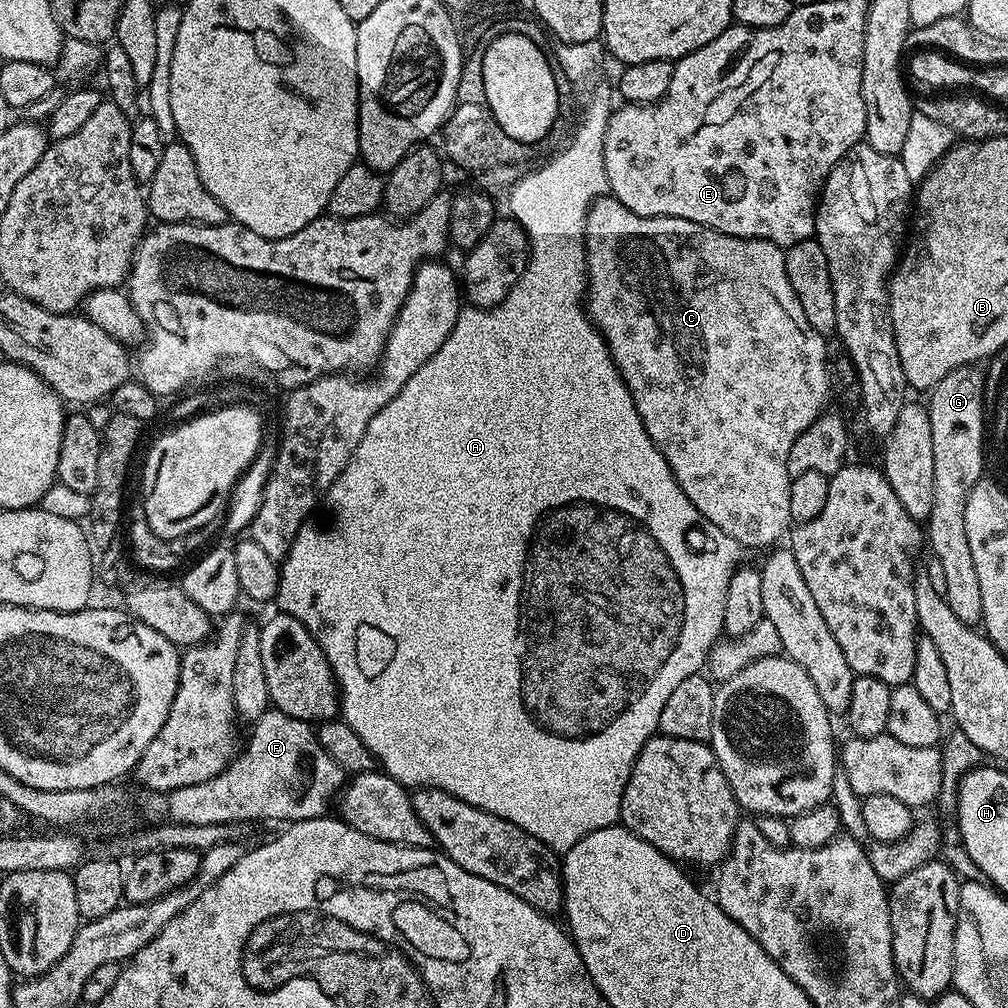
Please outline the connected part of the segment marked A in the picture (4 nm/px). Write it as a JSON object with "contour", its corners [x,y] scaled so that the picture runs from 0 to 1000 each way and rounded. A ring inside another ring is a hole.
{"contour":[[[589,39],[589,40],[586,40],[586,41],[585,41],[585,42],[565,42],[565,43],[564,43],[564,44],[557,44],[557,43],[553,43],[553,44],[552,44],[552,45],[551,45],[551,47],[552,47],[552,56],[551,56],[551,52],[550,52],[550,60],[551,60],[551,63],[552,63],[552,63],[553,63],[553,64],[554,64],[554,67],[555,67],[555,70],[556,70],[556,71],[557,71],[557,72],[558,72],[558,75],[559,75],[559,71],[558,71],[558,70],[560,70],[560,75],[561,75],[561,77],[562,77],[562,78],[563,78],[563,79],[564,79],[564,81],[565,81],[565,82],[567,82],[567,83],[568,83],[568,85],[569,85],[569,86],[571,86],[571,91],[572,91],[572,93],[573,93],[573,94],[575,94],[575,120],[573,120],[573,121],[572,121],[572,123],[571,123],[571,128],[569,128],[569,129],[568,129],[568,131],[567,131],[567,140],[565,140],[565,141],[564,141],[564,143],[563,143],[563,144],[562,144],[562,145],[561,145],[561,147],[560,147],[560,148],[558,148],[558,149],[557,149],[557,151],[556,151],[556,152],[554,152],[554,153],[553,153],[553,155],[548,155],[548,156],[546,156],[546,157],[545,157],[545,159],[544,159],[544,160],[542,160],[542,161],[541,161],[541,163],[540,163],[540,164],[538,164],[538,165],[537,165],[537,167],[532,167],[532,168],[530,168],[530,169],[529,169],[529,171],[524,171],[524,172],[522,172],[522,173],[521,173],[521,175],[520,175],[520,172],[519,172],[519,174],[517,174],[517,175],[516,175],[516,176],[515,176],[515,178],[513,178],[513,179],[512,179],[512,180],[511,180],[511,182],[509,182],[509,183],[508,183],[508,184],[507,184],[507,186],[505,186],[505,187],[508,187],[508,186],[509,186],[509,187],[508,187],[508,188],[506,188],[506,188],[505,188],[505,190],[504,190],[504,206],[505,206],[505,208],[506,208],[506,209],[508,209],[508,210],[505,210],[505,211],[506,211],[506,214],[507,214],[507,217],[509,217],[509,218],[512,218],[512,219],[513,219],[513,220],[515,220],[515,221],[516,221],[516,223],[517,223],[517,224],[518,224],[518,228],[519,228],[519,229],[520,229],[520,231],[522,231],[522,232],[523,232],[523,234],[524,234],[524,263],[523,263],[523,264],[521,264],[521,266],[520,266],[520,271],[519,271],[519,272],[518,272],[518,276],[514,276],[514,280],[513,280],[513,281],[512,281],[512,283],[511,283],[511,284],[509,284],[509,285],[508,285],[508,287],[507,287],[507,288],[506,288],[506,292],[505,292],[505,293],[504,293],[504,295],[503,295],[503,296],[501,296],[501,298],[499,298],[499,299],[498,299],[498,300],[494,300],[494,301],[493,301],[493,302],[492,302],[492,303],[490,303],[490,304],[489,304],[489,306],[469,306],[469,305],[467,305],[467,304],[460,304],[460,305],[457,305],[457,308],[456,308],[456,311],[455,311],[455,312],[454,312],[454,319],[450,319],[450,327],[446,327],[446,335],[442,335],[442,339],[438,339],[438,347],[435,347],[435,348],[434,348],[434,349],[433,349],[433,350],[432,350],[432,351],[430,351],[430,353],[428,353],[428,354],[427,354],[427,355],[426,355],[426,357],[425,357],[425,360],[424,360],[424,362],[423,362],[423,367],[418,367],[418,368],[415,368],[415,369],[412,369],[412,370],[411,370],[411,372],[410,372],[410,373],[409,373],[409,374],[408,374],[408,375],[407,375],[407,379],[403,379],[403,380],[402,380],[402,381],[401,381],[401,382],[400,382],[400,383],[399,383],[399,387],[395,387],[395,391],[391,391],[391,395],[390,395],[390,396],[389,396],[389,398],[387,398],[387,400],[385,400],[385,401],[384,401],[384,402],[383,402],[383,403],[379,403],[379,407],[375,407],[375,411],[371,411],[371,415],[367,415],[367,423],[363,423],[363,431],[359,431],[359,438],[355,438],[355,446],[351,446],[351,450],[350,450],[350,451],[349,451],[349,453],[348,453],[348,454],[347,454],[347,458],[343,458],[343,462],[342,462],[342,463],[341,463],[341,465],[340,465],[340,466],[339,466],[339,470],[335,470],[335,474],[331,474],[331,478],[330,478],[330,479],[329,479],[329,481],[328,481],[328,482],[326,482],[326,483],[325,483],[325,489],[323,489],[323,491],[321,491],[321,495],[320,495],[320,497],[319,497],[319,503],[318,503],[318,504],[317,504],[317,505],[316,505],[316,508],[315,508],[315,511],[314,511],[314,512],[313,512],[313,513],[313,513],[313,515],[311,515],[311,516],[310,516],[310,517],[309,517],[309,518],[307,518],[307,519],[305,519],[305,520],[302,520],[302,521],[301,521],[301,522],[299,522],[299,523],[298,523],[298,525],[297,525],[297,526],[296,526],[296,530],[295,530],[295,531],[294,531],[294,533],[293,533],[293,534],[292,534],[292,538],[291,538],[291,539],[290,539],[290,541],[289,541],[289,542],[288,542],[288,546],[287,546],[287,547],[286,547],[286,550],[285,550],[285,552],[283,552],[283,553],[282,553],[282,555],[281,555],[281,557],[280,557],[280,559],[279,559],[279,560],[278,560],[278,580],[277,580],[277,581],[276,581],[276,585],[275,585],[275,586],[274,586],[274,594],[273,594],[273,598],[274,598],[274,599],[275,599],[275,600],[277,600],[277,599],[278,599],[278,601],[276,601],[276,603],[277,603],[277,606],[278,606],[278,607],[283,607],[283,608],[284,608],[284,609],[288,609],[288,610],[289,610],[289,611],[291,611],[291,612],[292,612],[292,613],[296,613],[296,617],[300,617],[300,621],[304,621],[304,625],[308,625],[308,629],[309,629],[309,630],[310,630],[310,631],[311,631],[311,633],[312,633],[312,634],[313,634],[313,636],[314,636],[314,637],[315,637],[315,641],[319,641],[319,645],[320,645],[320,646],[321,646],[321,648],[322,648],[322,649],[323,649],[323,653],[324,653],[324,654],[325,654],[325,656],[326,656],[326,657],[327,657],[327,661],[328,661],[328,662],[329,662],[329,668],[331,668],[331,669],[332,669],[332,670],[333,670],[333,682],[334,682],[334,683],[336,683],[336,685],[337,685],[337,705],[336,705],[336,709],[337,709],[337,710],[338,710],[338,711],[339,711],[339,713],[340,713],[340,714],[342,714],[342,715],[343,715],[343,716],[344,716],[344,717],[345,717],[345,719],[346,719],[346,720],[347,720],[347,724],[351,724],[351,728],[355,728],[355,732],[359,732],[359,736],[360,736],[360,737],[361,737],[361,738],[362,738],[362,740],[364,740],[364,742],[366,742],[366,744],[368,744],[368,745],[369,745],[369,749],[370,749],[370,751],[372,751],[372,753],[373,753],[373,754],[374,754],[374,755],[375,755],[375,758],[376,758],[376,761],[377,761],[377,762],[378,762],[378,763],[380,763],[380,765],[382,765],[382,766],[384,766],[384,767],[385,767],[385,769],[386,769],[386,770],[389,770],[389,771],[391,771],[391,772],[392,772],[392,774],[394,774],[394,776],[396,776],[396,778],[399,778],[399,779],[401,779],[401,781],[402,781],[402,782],[404,782],[404,783],[406,783],[406,784],[412,784],[412,783],[414,783],[414,782],[438,782],[438,783],[438,783],[438,784],[442,784],[442,785],[443,785],[443,786],[445,786],[445,787],[446,787],[446,788],[450,788],[450,792],[458,792],[458,796],[466,796],[466,800],[470,800],[470,801],[471,801],[471,802],[477,802],[477,803],[478,803],[478,804],[482,804],[482,805],[483,805],[483,806],[485,806],[485,807],[486,807],[486,808],[490,808],[490,809],[491,809],[491,810],[493,810],[493,811],[494,811],[494,812],[498,812],[498,813],[499,813],[499,813],[505,813],[505,814],[506,814],[506,815],[510,815],[510,816],[511,816],[511,817],[513,817],[513,819],[515,819],[515,821],[521,821],[521,822],[522,822],[522,823],[523,823],[523,824],[524,824],[524,825],[525,825],[525,826],[526,826],[526,827],[530,827],[530,831],[534,831],[534,832],[535,832],[535,833],[536,833],[536,834],[538,834],[538,836],[539,836],[539,837],[541,837],[541,838],[542,838],[542,839],[546,839],[546,840],[547,840],[547,841],[548,841],[548,843],[549,843],[549,845],[551,845],[551,846],[553,846],[553,847],[559,847],[559,846],[562,846],[562,845],[564,845],[564,843],[566,843],[566,842],[567,842],[567,841],[568,841],[568,840],[569,840],[569,839],[570,839],[570,838],[571,838],[571,837],[572,837],[572,835],[573,835],[573,834],[575,834],[575,832],[577,832],[577,831],[578,831],[578,829],[580,829],[580,828],[581,828],[581,827],[585,827],[585,826],[586,826],[586,825],[588,825],[588,824],[589,824],[589,823],[597,823],[597,822],[598,822],[598,821],[606,821],[606,820],[608,820],[608,818],[610,818],[610,817],[611,817],[611,816],[612,816],[612,814],[614,814],[614,813],[615,813],[615,801],[616,801],[616,800],[617,800],[617,788],[618,788],[618,787],[619,787],[619,785],[620,785],[620,784],[621,784],[621,776],[622,776],[622,775],[623,775],[623,773],[624,773],[624,772],[625,772],[625,768],[626,768],[626,767],[627,767],[627,761],[628,761],[628,760],[629,760],[629,756],[630,756],[630,755],[631,755],[631,753],[632,753],[632,752],[633,752],[633,748],[634,748],[634,747],[635,747],[635,745],[636,745],[636,744],[637,744],[637,740],[638,740],[638,739],[639,739],[639,737],[641,737],[641,735],[643,735],[643,733],[645,733],[645,731],[647,731],[647,730],[650,730],[650,729],[652,729],[652,726],[653,726],[653,723],[654,723],[654,721],[655,721],[655,709],[656,709],[656,708],[657,708],[657,700],[661,700],[661,692],[665,692],[665,688],[669,688],[669,685],[670,685],[670,683],[671,683],[671,682],[672,682],[672,681],[673,681],[673,680],[675,680],[675,679],[676,679],[676,677],[678,677],[678,676],[679,676],[679,674],[680,674],[680,673],[685,673],[685,672],[686,672],[686,671],[687,671],[687,670],[688,670],[688,669],[690,669],[690,668],[693,668],[693,667],[694,667],[694,666],[695,666],[695,663],[696,663],[696,660],[697,660],[697,659],[698,659],[698,658],[699,658],[699,656],[701,656],[701,654],[702,654],[702,644],[703,644],[703,643],[705,643],[705,642],[706,642],[706,640],[707,640],[707,639],[709,639],[709,638],[710,638],[710,636],[711,636],[711,634],[712,634],[712,629],[714,629],[714,628],[717,628],[717,627],[718,627],[718,598],[719,598],[719,597],[720,597],[720,585],[721,585],[721,584],[722,584],[722,582],[723,582],[723,581],[724,581],[724,573],[725,573],[725,572],[726,572],[726,570],[727,570],[727,569],[728,569],[728,568],[730,568],[730,565],[731,565],[731,563],[732,563],[732,561],[733,561],[733,560],[734,560],[734,559],[735,559],[735,556],[734,556],[734,552],[733,552],[733,550],[732,550],[732,549],[730,549],[730,547],[732,547],[732,541],[731,541],[731,538],[730,538],[730,536],[729,536],[729,535],[728,535],[728,534],[724,534],[724,533],[723,533],[723,532],[721,532],[721,531],[720,531],[720,530],[716,530],[716,526],[715,526],[715,525],[714,525],[714,524],[713,524],[713,523],[712,523],[712,522],[708,522],[708,518],[704,518],[704,517],[703,517],[703,516],[702,516],[702,515],[701,515],[701,514],[699,514],[699,512],[697,512],[697,510],[695,510],[695,508],[694,508],[694,507],[692,507],[692,506],[691,506],[691,505],[690,505],[690,503],[689,503],[689,502],[688,502],[688,498],[685,498],[685,494],[681,494],[681,490],[680,490],[680,489],[679,489],[679,487],[678,487],[678,486],[677,486],[677,482],[673,482],[673,478],[672,478],[672,477],[671,477],[671,475],[670,475],[670,474],[669,474],[669,470],[668,470],[668,469],[667,469],[667,467],[666,467],[666,466],[665,466],[665,462],[664,462],[664,461],[663,461],[663,459],[662,459],[662,458],[661,458],[661,454],[657,454],[657,450],[656,450],[656,449],[655,449],[655,448],[654,448],[654,447],[653,447],[653,445],[651,445],[651,443],[650,443],[650,442],[649,442],[649,438],[648,438],[648,438],[647,438],[647,436],[646,436],[646,435],[645,435],[645,431],[641,431],[641,427],[640,427],[640,426],[639,426],[639,424],[638,424],[638,423],[637,423],[637,415],[636,415],[636,414],[635,414],[635,412],[634,412],[634,411],[633,411],[633,407],[632,407],[632,406],[631,406],[631,404],[630,404],[630,403],[629,403],[629,395],[628,395],[628,394],[627,394],[627,392],[626,392],[626,391],[625,391],[625,387],[624,387],[624,386],[623,386],[623,384],[622,384],[622,383],[621,383],[621,379],[620,379],[620,378],[619,378],[619,376],[618,376],[618,375],[616,375],[616,374],[615,374],[615,369],[614,369],[614,367],[612,367],[612,365],[611,365],[611,361],[610,361],[610,360],[609,360],[609,358],[608,358],[608,357],[607,357],[607,352],[606,352],[606,351],[605,351],[605,347],[604,347],[604,346],[603,346],[603,341],[602,341],[602,340],[601,340],[601,339],[600,339],[600,337],[599,337],[599,335],[598,335],[598,333],[596,333],[596,331],[595,331],[595,328],[594,328],[594,327],[592,327],[592,325],[591,325],[591,322],[590,322],[590,321],[588,321],[588,320],[587,320],[587,318],[586,318],[586,317],[584,317],[584,316],[583,316],[583,311],[582,311],[582,309],[581,309],[581,306],[580,306],[580,303],[579,303],[579,301],[580,301],[580,298],[581,298],[581,283],[582,283],[582,281],[583,281],[583,257],[582,257],[582,256],[581,256],[581,252],[580,252],[580,251],[579,251],[579,225],[580,225],[580,224],[581,224],[581,216],[582,216],[582,215],[583,215],[583,205],[584,205],[584,204],[585,204],[585,203],[587,203],[587,202],[588,202],[588,200],[590,200],[590,199],[591,199],[591,198],[592,198],[592,197],[593,197],[593,196],[594,196],[594,194],[597,194],[597,193],[600,193],[600,191],[602,191],[602,190],[603,190],[603,178],[602,178],[602,177],[601,177],[601,161],[600,161],[600,160],[599,160],[599,154],[598,154],[598,153],[597,153],[597,145],[598,145],[598,144],[599,144],[599,141],[600,141],[600,135],[601,135],[601,125],[602,125],[602,124],[603,124],[603,122],[604,122],[604,121],[605,121],[605,117],[606,117],[606,116],[607,116],[607,113],[608,113],[608,110],[609,110],[609,102],[608,102],[608,103],[607,103],[607,95],[608,95],[608,99],[609,99],[609,91],[608,91],[608,88],[607,88],[607,91],[606,91],[606,89],[605,89],[605,88],[603,88],[603,79],[602,79],[602,77],[601,77],[601,76],[599,76],[599,67],[598,67],[598,63],[599,63],[599,60],[600,60],[600,61],[601,61],[601,49],[600,49],[600,47],[599,47],[599,45],[598,45],[598,43],[596,43],[596,41],[595,41],[595,40],[594,40],[594,39]]]}

